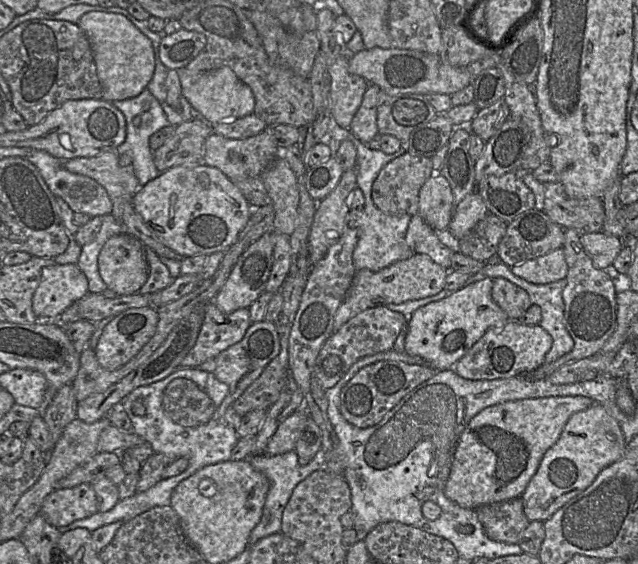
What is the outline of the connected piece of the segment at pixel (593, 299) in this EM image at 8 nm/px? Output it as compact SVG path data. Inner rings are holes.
M565 229L563 251L568 265L567 285L563 290L565 304L565 327L574 341L573 349L557 360L543 364L534 370L520 374L530 380L548 379L550 374L561 366L588 358L601 351L606 341L616 329L617 304L616 289L606 271L598 269L585 253L581 244L581 234L574 229Z

